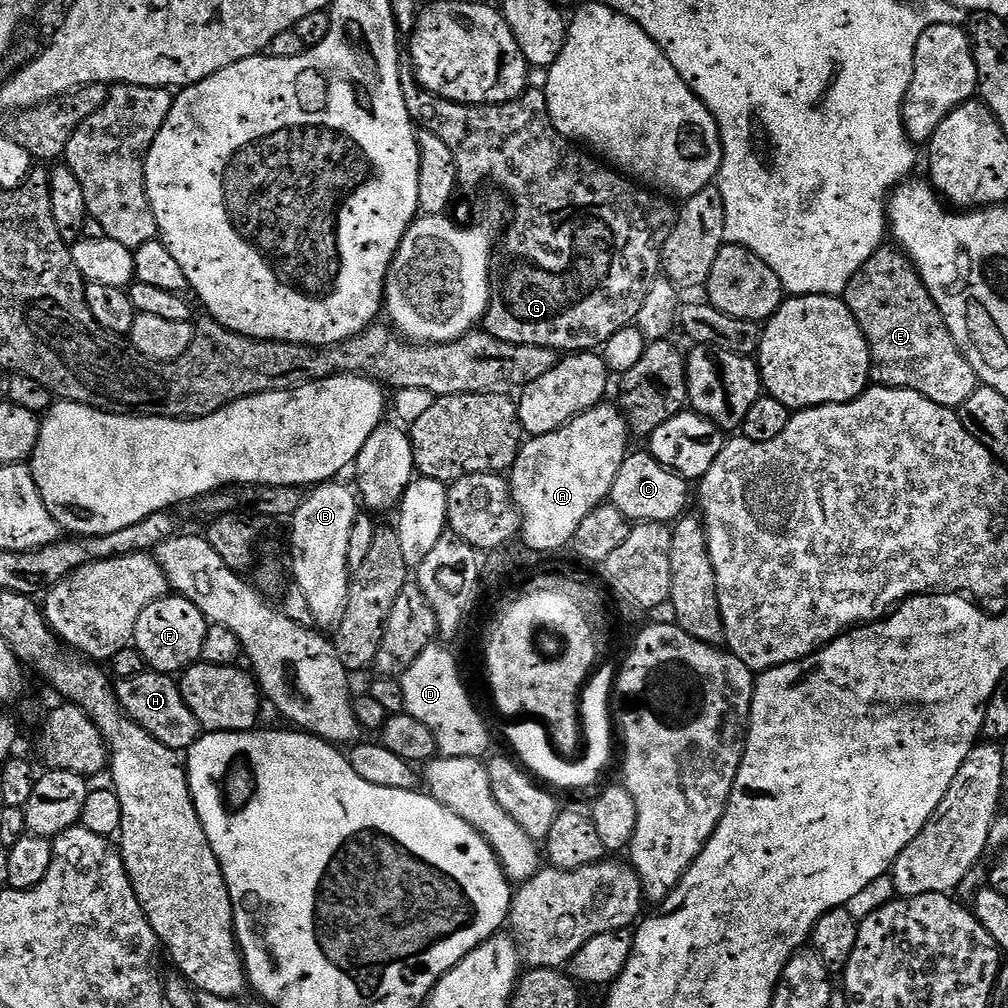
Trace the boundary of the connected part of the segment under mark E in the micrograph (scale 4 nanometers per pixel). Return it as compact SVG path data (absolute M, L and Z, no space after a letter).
M880 247L862 266L862 270L854 274L850 286L844 291L842 297L844 303L854 314L868 343L868 349L872 355L871 383L881 388L905 388L930 398L930 402L938 406L958 410L966 402L966 398L974 394L978 386L976 372L954 342L934 298L930 298L911 260L899 247L888 247Z

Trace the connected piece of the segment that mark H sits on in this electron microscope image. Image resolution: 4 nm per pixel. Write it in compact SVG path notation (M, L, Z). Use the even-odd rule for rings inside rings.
M144 670L141 676L132 676L121 684L117 683L115 689L116 699L120 701L125 716L129 716L135 724L140 724L167 748L173 748L176 752L184 754L200 739L202 729L198 718L194 718L190 706L186 706L179 683L171 675Z

